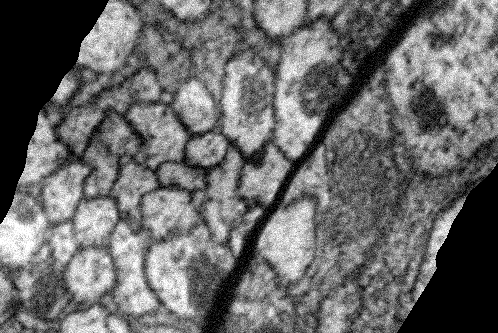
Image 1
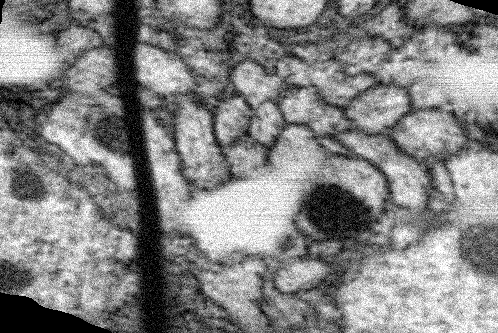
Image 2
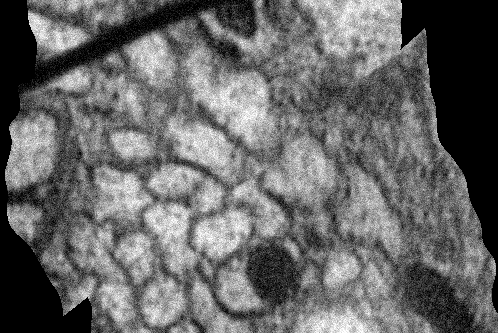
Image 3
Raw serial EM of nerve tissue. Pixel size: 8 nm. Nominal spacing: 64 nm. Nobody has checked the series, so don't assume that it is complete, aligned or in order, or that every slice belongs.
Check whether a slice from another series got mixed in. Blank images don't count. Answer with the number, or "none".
none

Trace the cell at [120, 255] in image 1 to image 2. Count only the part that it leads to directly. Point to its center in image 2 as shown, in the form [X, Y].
[410, 186]

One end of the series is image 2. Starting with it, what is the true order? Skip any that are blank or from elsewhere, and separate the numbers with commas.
2, 3, 1

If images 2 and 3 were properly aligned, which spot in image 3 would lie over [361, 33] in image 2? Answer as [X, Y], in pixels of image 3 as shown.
[64, 235]

